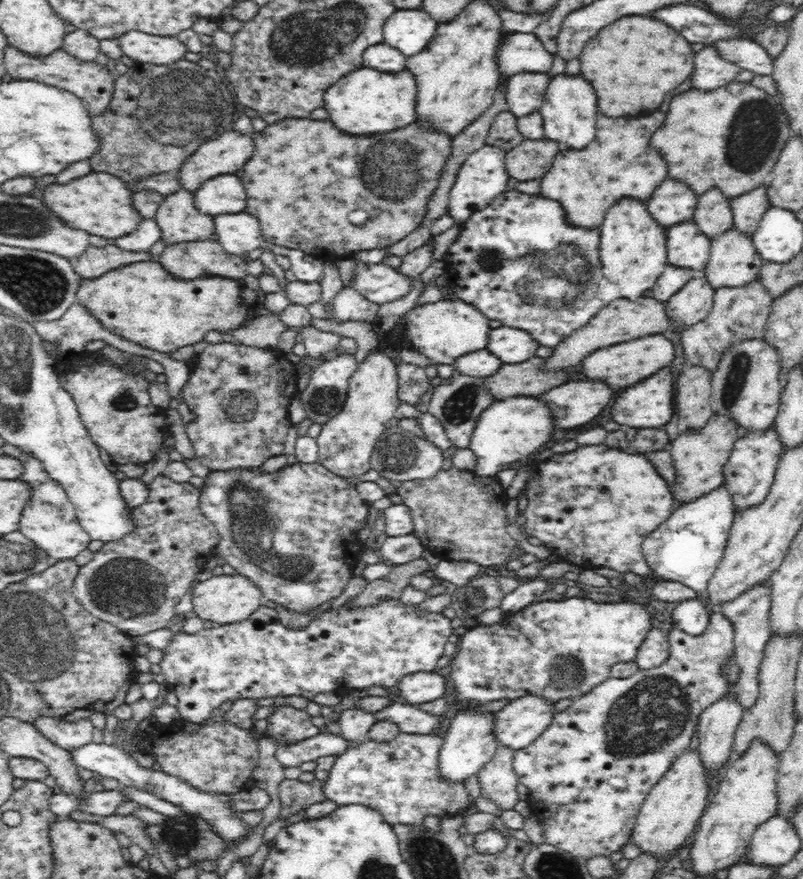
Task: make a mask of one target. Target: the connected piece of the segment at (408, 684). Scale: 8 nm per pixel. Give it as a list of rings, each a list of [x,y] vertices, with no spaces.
[[[436,671],[404,676],[397,685],[400,696],[409,704],[432,702],[444,698],[447,694],[447,679]]]

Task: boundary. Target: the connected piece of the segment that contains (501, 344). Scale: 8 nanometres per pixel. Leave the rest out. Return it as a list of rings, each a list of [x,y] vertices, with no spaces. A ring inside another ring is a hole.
[[[501,325],[490,332],[488,350],[502,362],[520,363],[536,356],[537,340],[521,328]]]

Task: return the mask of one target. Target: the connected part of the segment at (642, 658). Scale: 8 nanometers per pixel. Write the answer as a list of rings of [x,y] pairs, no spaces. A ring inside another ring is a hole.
[[[652,627],[635,656],[636,665],[641,670],[650,670],[662,666],[668,657],[669,642],[667,635],[662,630]]]

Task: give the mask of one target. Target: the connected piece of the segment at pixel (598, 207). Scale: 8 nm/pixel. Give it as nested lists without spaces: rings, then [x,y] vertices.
[[[652,112],[636,118],[608,118],[598,114],[596,138],[584,150],[562,150],[548,174],[542,178],[539,194],[564,206],[565,216],[572,226],[598,228],[606,210],[622,196],[648,200],[668,176],[664,158],[650,146],[652,134],[664,124],[664,112]]]

